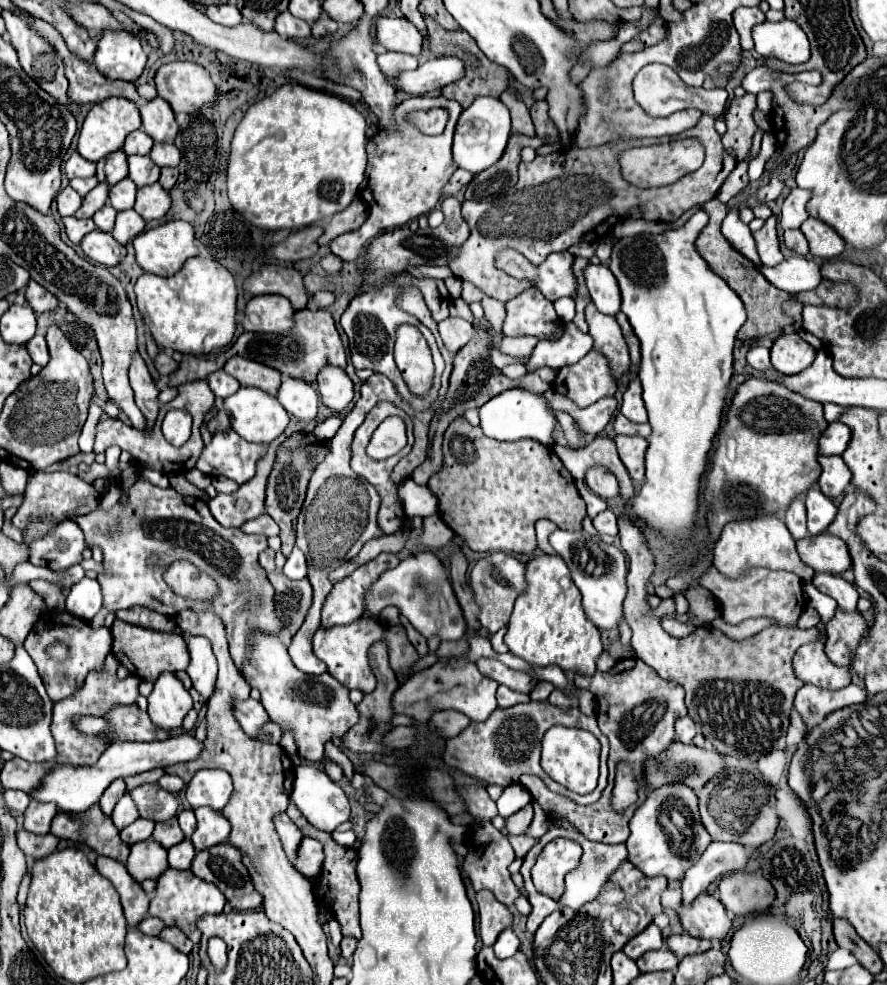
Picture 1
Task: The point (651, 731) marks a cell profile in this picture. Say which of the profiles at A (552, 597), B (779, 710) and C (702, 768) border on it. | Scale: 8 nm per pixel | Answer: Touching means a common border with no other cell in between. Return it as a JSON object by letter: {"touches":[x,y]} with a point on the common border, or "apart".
{"A":{"touches":[586,675]},"B":{"touches":[666,679]},"C":{"touches":[653,757]}}

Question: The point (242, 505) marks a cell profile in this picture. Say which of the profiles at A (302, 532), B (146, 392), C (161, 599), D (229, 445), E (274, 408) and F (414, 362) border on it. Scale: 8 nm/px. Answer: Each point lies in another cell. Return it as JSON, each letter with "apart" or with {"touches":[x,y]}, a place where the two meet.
{"A":"apart","B":"apart","C":{"touches":[217,520]},"D":{"touches":[256,467]},"E":{"touches":[275,438]},"F":"apart"}

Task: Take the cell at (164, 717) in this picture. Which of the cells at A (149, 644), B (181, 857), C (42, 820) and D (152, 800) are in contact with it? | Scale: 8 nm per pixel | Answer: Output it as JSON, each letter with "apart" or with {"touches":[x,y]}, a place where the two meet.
{"A":{"touches":[164,672]},"B":"apart","C":"apart","D":"apart"}

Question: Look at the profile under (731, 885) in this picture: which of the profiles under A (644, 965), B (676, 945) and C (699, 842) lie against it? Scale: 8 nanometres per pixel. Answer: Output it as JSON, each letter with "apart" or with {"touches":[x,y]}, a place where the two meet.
{"A":"apart","B":"apart","C":"apart"}

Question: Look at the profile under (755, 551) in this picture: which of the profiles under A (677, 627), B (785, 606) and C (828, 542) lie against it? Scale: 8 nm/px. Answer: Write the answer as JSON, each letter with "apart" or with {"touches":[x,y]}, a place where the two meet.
{"A":"apart","B":{"touches":[758,567]},"C":{"touches":[802,560]}}

